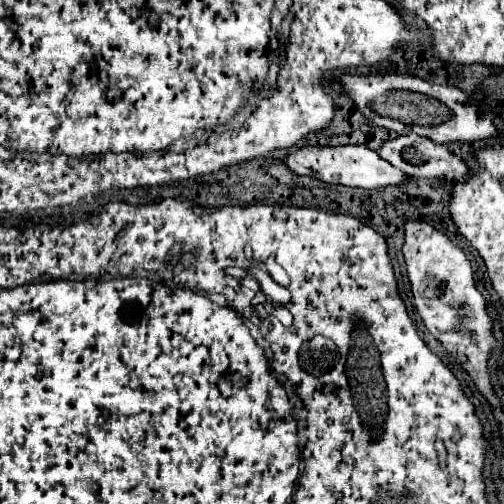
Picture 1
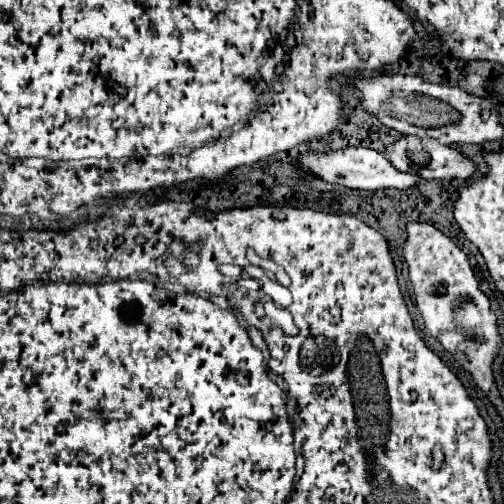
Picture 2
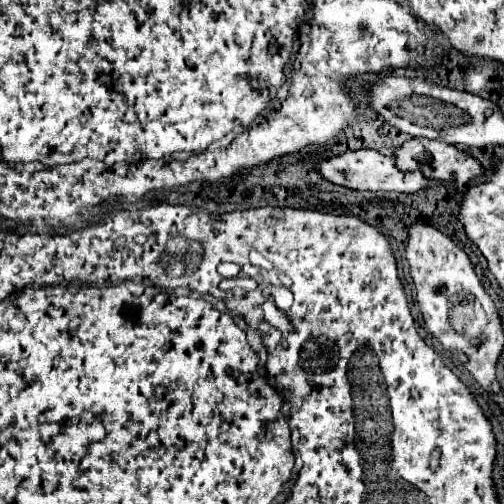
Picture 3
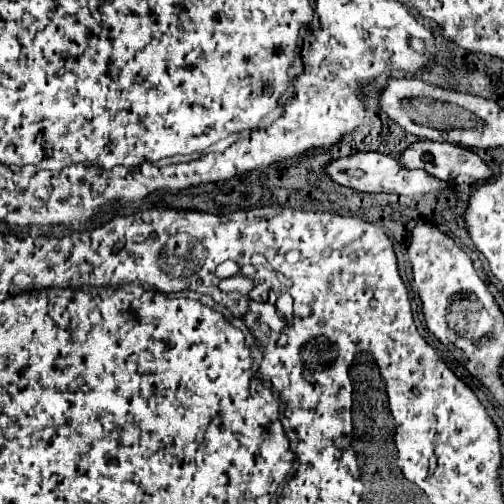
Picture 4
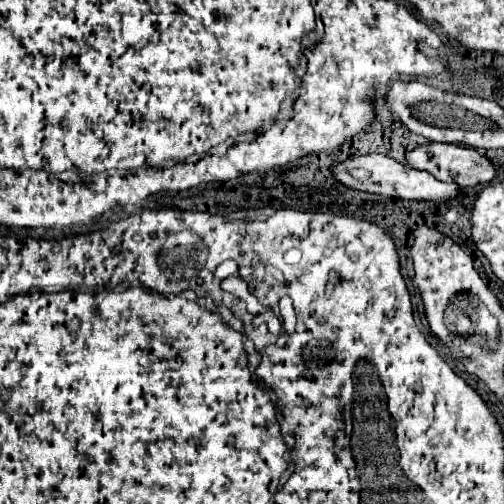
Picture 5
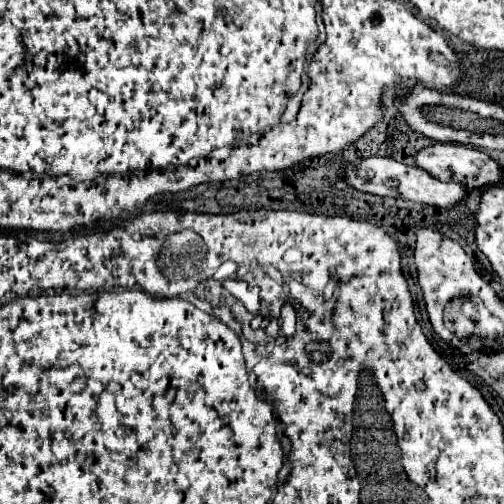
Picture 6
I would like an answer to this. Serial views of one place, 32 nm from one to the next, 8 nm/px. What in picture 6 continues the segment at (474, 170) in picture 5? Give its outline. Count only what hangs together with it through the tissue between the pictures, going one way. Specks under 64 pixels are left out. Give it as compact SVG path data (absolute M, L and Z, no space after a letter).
M432 144L426 146L418 152L412 154L414 166L430 172L438 180L456 180L460 184L468 184L468 188L478 188L478 186L488 186L496 184L500 180L500 166L484 152L468 146L458 146L458 144Z

